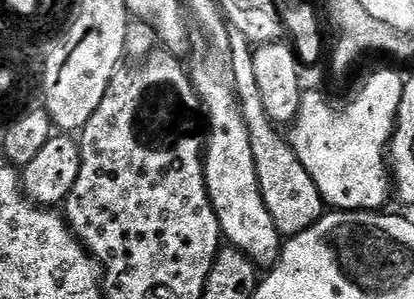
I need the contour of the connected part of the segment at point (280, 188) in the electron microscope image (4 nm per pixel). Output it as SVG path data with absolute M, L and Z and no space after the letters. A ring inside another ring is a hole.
M235 29L230 30L229 54L234 90L242 109L242 118L248 127L248 139L252 143L252 159L256 159L256 179L260 183L260 195L264 195L264 207L268 207L268 215L272 215L272 223L276 223L279 233L284 237L294 236L322 218L322 196L312 175L304 171L304 163L300 163L283 130L271 121L264 107L264 99L260 99L260 87L256 84L254 49L250 41L244 39L244 34Z

